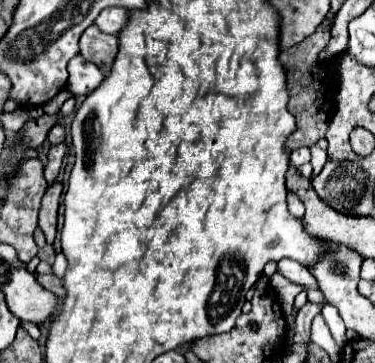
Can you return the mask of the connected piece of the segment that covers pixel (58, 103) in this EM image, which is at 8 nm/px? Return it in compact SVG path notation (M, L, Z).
M62 89L56 97L52 97L50 101L44 103L44 111L48 113L48 115L56 115L58 111L60 111L60 107L64 105L64 101L66 99L70 99L70 95L68 95L68 89Z

